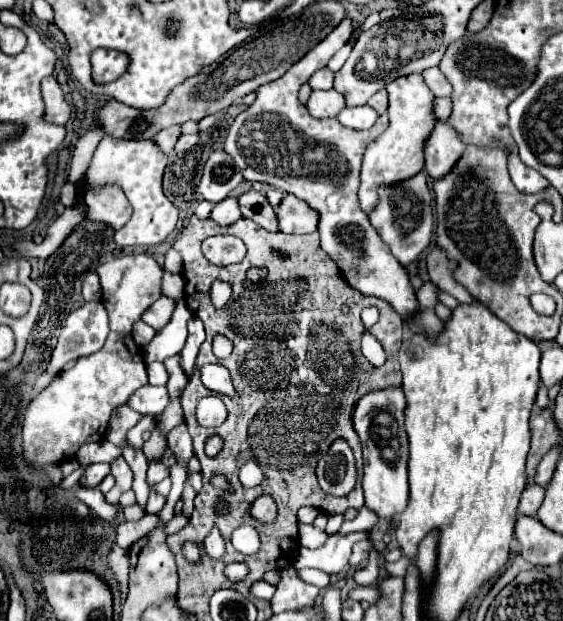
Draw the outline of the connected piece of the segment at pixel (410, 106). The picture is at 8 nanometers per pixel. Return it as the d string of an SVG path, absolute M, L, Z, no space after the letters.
M420 74L402 76L396 78L392 84L386 86L390 96L390 128L384 130L382 136L372 140L364 154L362 164L362 184L360 184L360 208L370 214L378 202L378 188L382 186L394 186L406 178L412 178L414 174L420 174L424 170L424 142L426 134L434 128L434 114L432 114L432 102L434 94L424 84Z

